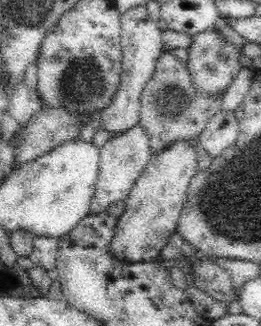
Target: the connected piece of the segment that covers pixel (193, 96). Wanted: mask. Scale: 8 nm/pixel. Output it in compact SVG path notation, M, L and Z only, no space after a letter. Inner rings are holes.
M163 51L157 59L152 77L146 82L140 95L139 122L148 132L152 153L155 154L178 140L198 145L201 131L204 131L206 124L216 113L222 111L222 98L222 93L208 95L196 90L187 66L170 51Z

